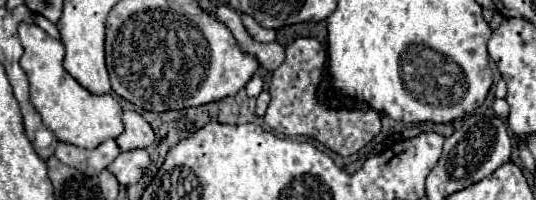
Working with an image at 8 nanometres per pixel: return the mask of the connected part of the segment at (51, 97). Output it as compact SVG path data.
M19 24L21 44L25 48L21 68L29 76L31 104L43 118L43 124L61 140L79 148L97 148L97 144L117 138L125 128L121 122L123 108L113 94L91 94L63 68L63 44L51 38L35 24Z

